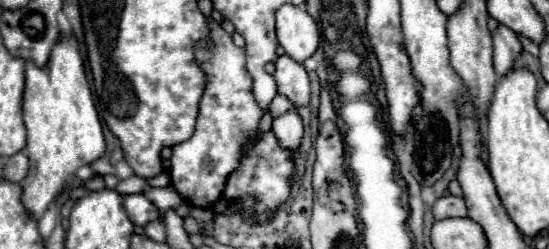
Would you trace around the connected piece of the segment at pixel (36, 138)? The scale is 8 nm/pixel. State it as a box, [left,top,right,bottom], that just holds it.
[22,38,106,220]

